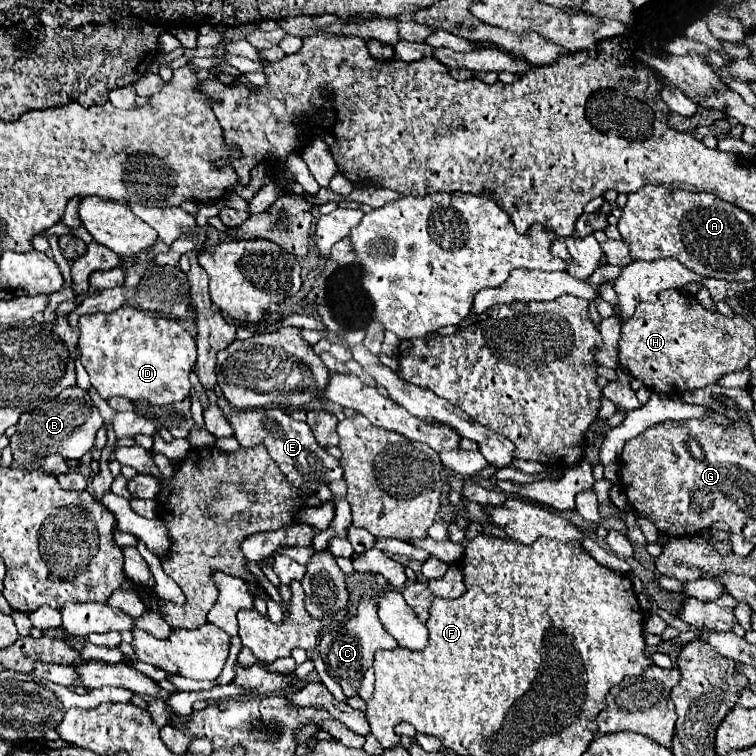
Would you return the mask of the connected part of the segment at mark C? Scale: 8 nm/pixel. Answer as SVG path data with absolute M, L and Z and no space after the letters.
M363 596L357 606L355 618L351 618L341 630L325 632L321 636L319 652L321 652L321 658L325 660L327 674L341 686L345 696L355 696L361 688L363 674L373 666L375 652L383 648L391 648L391 646L397 646L397 642L393 640L393 636L389 636L389 632L385 632L383 624L379 622L377 602L371 596Z

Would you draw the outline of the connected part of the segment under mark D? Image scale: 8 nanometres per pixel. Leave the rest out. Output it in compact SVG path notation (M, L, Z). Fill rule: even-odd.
M123 306L117 312L95 312L79 318L81 362L91 378L91 386L109 400L113 396L131 402L145 400L151 406L167 406L189 396L189 374L197 362L193 336L175 320Z

